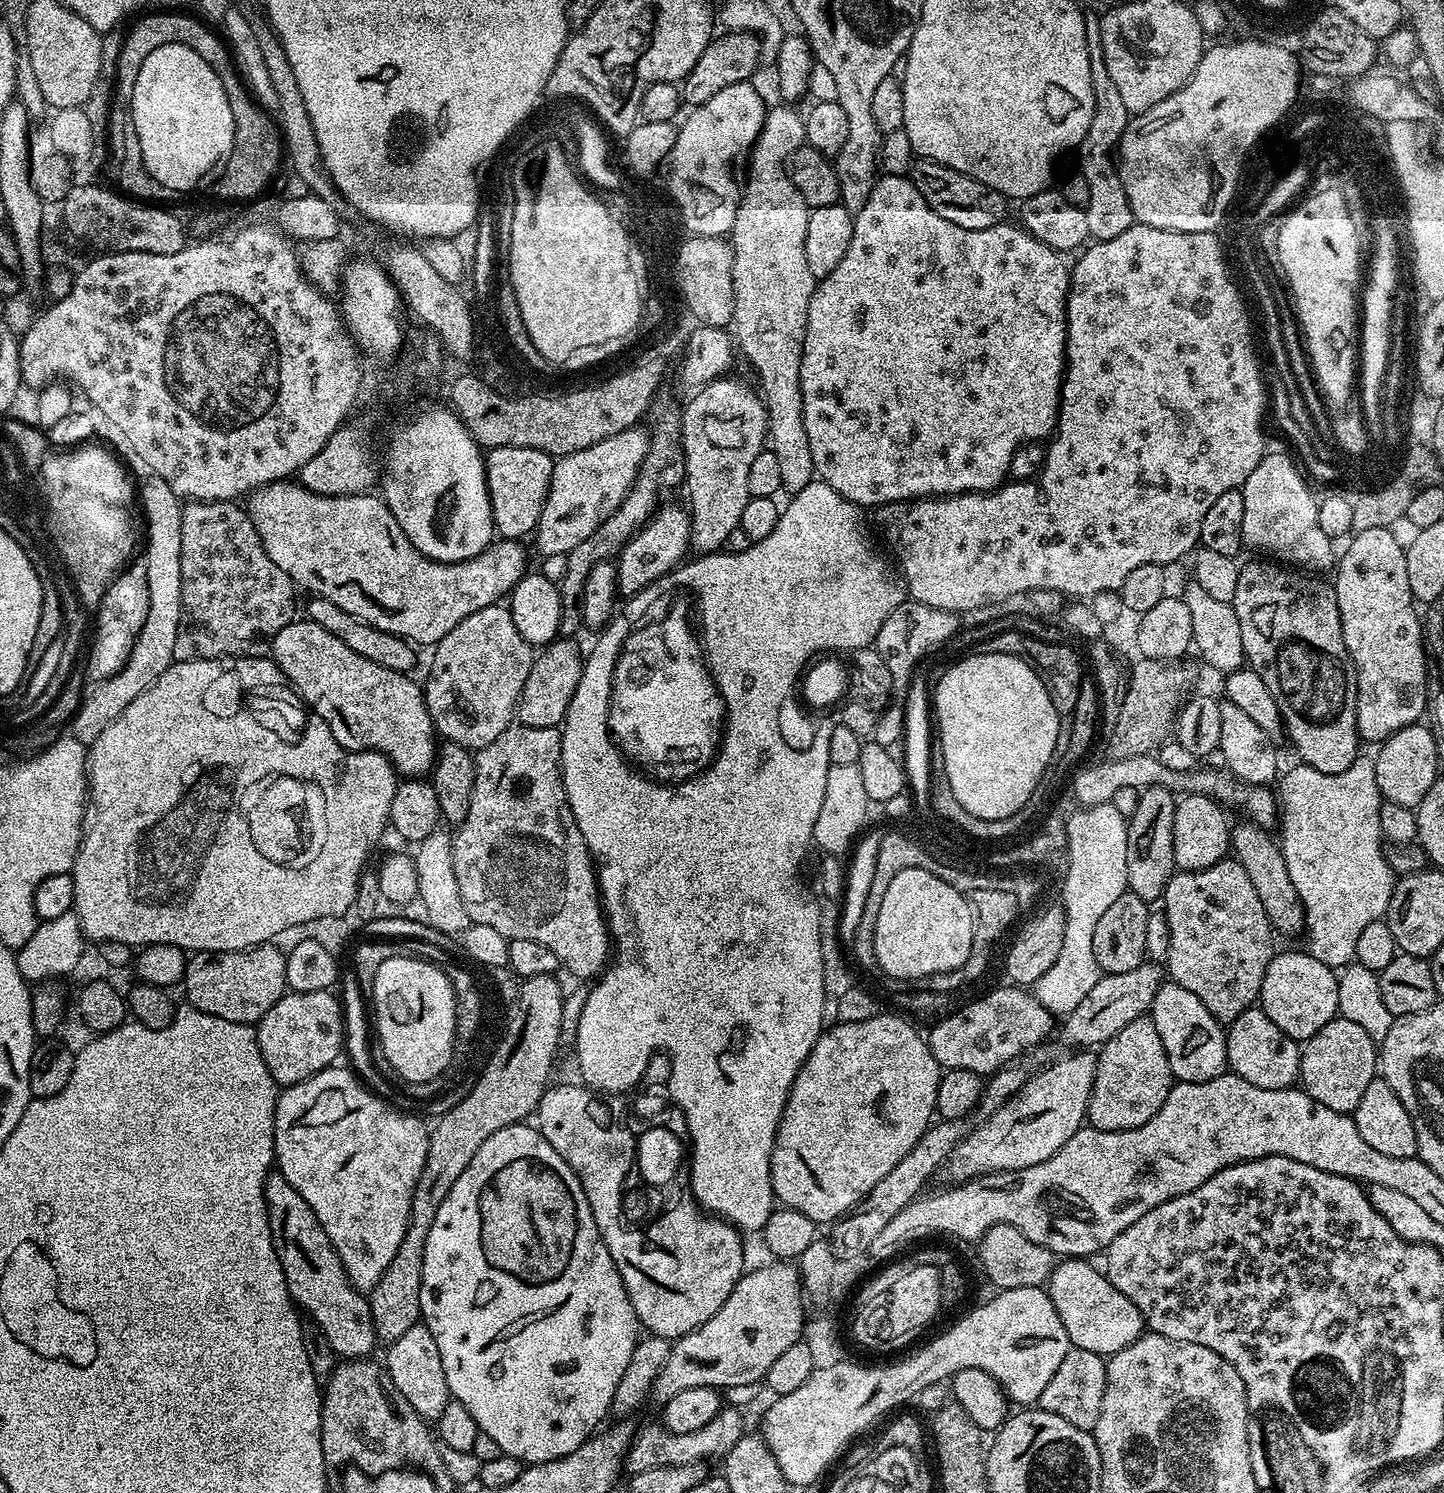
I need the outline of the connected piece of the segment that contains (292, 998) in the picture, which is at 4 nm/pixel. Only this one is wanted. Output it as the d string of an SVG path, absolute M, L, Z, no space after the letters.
M328 990L310 993L285 991L284 997L274 1002L255 1025L262 1062L266 1062L266 1070L270 1070L277 1085L297 1084L337 1063L336 1055L346 1044L346 1037L342 1004L332 994Z

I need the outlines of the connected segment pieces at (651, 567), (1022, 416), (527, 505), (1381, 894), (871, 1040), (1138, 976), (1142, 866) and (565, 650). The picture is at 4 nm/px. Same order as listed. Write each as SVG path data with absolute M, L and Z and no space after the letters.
M665 506L659 507L650 521L623 545L620 553L616 556L616 580L619 593L629 596L640 592L654 581L660 580L661 577L673 571L685 559L683 556L686 550L689 551L691 547L691 535L691 515L687 509L682 510L678 506L670 506L668 508L665 508Z
M881 175L865 205L855 213L850 250L846 250L842 262L830 270L827 278L817 283L810 298L800 371L802 414L816 476L838 490L838 494L850 503L872 510L894 500L956 496L959 492L990 492L1009 479L1008 471L1020 444L1028 444L1031 440L1047 441L1055 433L1068 350L1070 268L1067 263L1064 265L1065 257L1061 253L1012 224L995 224L986 230L962 230L962 226L954 226L954 222L946 222L946 218L934 214L934 210L926 206L926 198L918 194L907 175Z
M502 446L501 448L487 449L484 457L484 473L488 483L490 494L490 506L492 507L492 523L495 531L505 540L520 540L524 535L535 533L546 504L548 491L550 490L553 457L547 456L542 450L530 450L522 446Z
M1357 758L1349 768L1342 770L1342 774L1322 774L1322 770L1314 770L1309 764L1300 762L1297 765L1297 768L1290 769L1285 776L1283 773L1278 780L1278 785L1280 784L1280 788L1278 787L1278 808L1280 811L1278 816L1278 843L1286 862L1286 871L1290 873L1290 882L1294 882L1294 890L1298 890L1298 898L1304 904L1306 937L1308 936L1306 951L1314 958L1318 958L1318 962L1322 962L1334 970L1340 970L1353 963L1358 950L1358 937L1362 934L1362 930L1366 926L1370 926L1370 922L1385 919L1390 894L1394 890L1397 881L1397 877L1388 864L1386 844L1381 837L1378 824L1378 810L1382 803L1382 797L1378 790L1376 766L1371 759Z
M877 1014L858 1022L833 1023L833 1028L831 1025L820 1033L818 1042L814 1042L814 1050L810 1050L810 1054L805 1058L804 1065L800 1067L792 1083L792 1089L776 1131L776 1148L772 1151L772 1161L770 1162L772 1195L783 1207L793 1208L806 1214L806 1218L816 1221L817 1225L831 1225L841 1216L851 1212L861 1198L870 1194L870 1190L874 1190L874 1186L878 1186L878 1182L882 1182L882 1178L886 1178L886 1174L890 1174L890 1170L894 1170L894 1166L898 1166L898 1162L902 1162L902 1158L906 1158L906 1154L910 1154L910 1150L918 1142L918 1138L922 1138L928 1125L933 1123L942 1069L932 1051L928 1049L927 1039L921 1033L919 1036L915 1026L910 1021L903 1020L903 1015L897 1015Z
M1145 962L1134 966L1134 970L1126 970L1126 974L1113 972L1101 975L1098 982L1086 993L1086 998L1074 1006L1074 1010L1063 1017L1064 1025L1059 1025L1058 1036L1064 1044L1077 1044L1080 1050L1092 1050L1103 1046L1118 1030L1130 1026L1134 1018L1145 1015L1154 1002L1154 994L1158 994L1161 984L1165 983L1166 972L1159 963Z
M1157 784L1140 792L1138 807L1128 818L1125 831L1124 873L1127 876L1129 891L1149 904L1163 897L1169 878L1175 873L1173 858L1173 828L1175 795L1168 788Z
M557 638L539 649L532 661L530 678L526 678L526 686L522 686L520 700L516 703L515 719L519 723L535 728L560 728L563 725L570 698L574 698L574 690L578 690L578 678L582 678L585 653L582 648L580 652L576 642L572 638Z

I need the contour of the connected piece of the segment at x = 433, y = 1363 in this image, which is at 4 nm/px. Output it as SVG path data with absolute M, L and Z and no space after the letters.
M424 1323L410 1326L402 1338L398 1338L392 1344L387 1345L388 1364L386 1371L388 1377L394 1382L398 1394L414 1406L414 1410L426 1422L436 1421L446 1410L450 1399L450 1393L446 1386L446 1370L442 1370L442 1354L438 1354L438 1346L434 1343L434 1334Z

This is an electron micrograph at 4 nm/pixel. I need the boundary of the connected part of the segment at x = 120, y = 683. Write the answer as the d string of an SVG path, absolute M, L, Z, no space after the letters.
M152 476L144 484L144 489L139 489L138 500L142 505L142 516L148 519L148 553L146 553L146 570L149 571L149 612L146 614L145 624L141 628L141 632L137 634L136 640L132 644L129 658L120 670L113 677L106 678L104 681L89 683L84 689L84 697L80 703L80 709L76 711L76 717L72 719L70 725L71 735L78 738L78 742L82 742L85 746L91 746L98 738L98 734L102 734L102 730L106 730L106 726L110 722L114 722L118 718L118 714L122 714L122 710L126 710L126 706L130 706L130 702L134 702L134 698L138 698L138 694L142 694L147 690L158 678L162 678L162 674L166 674L166 670L174 663L174 638L178 638L178 626L180 625L180 615L182 614L182 507L181 497L174 494L174 490L170 490L170 486L166 486L166 482L162 482L162 478Z

